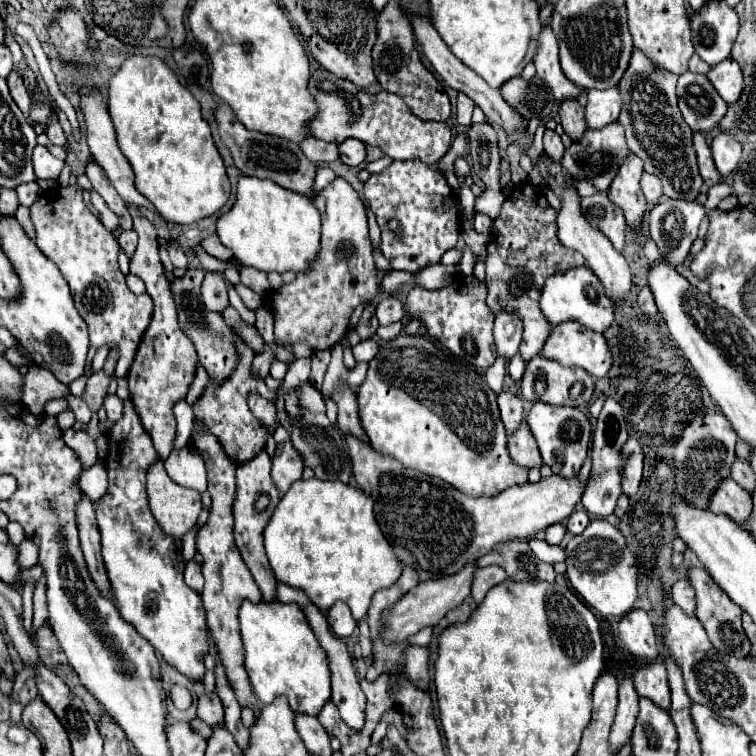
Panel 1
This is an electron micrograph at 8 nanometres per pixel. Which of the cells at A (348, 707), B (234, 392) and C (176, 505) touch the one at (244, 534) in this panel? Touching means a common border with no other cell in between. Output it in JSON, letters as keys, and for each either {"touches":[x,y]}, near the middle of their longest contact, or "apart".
{"A":{"touches":[276,591]},"B":{"touches":[251,458]},"C":"apart"}

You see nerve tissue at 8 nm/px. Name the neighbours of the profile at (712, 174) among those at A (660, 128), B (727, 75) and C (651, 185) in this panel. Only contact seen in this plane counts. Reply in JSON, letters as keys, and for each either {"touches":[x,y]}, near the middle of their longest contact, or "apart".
{"A":{"touches":[696,158]},"B":"apart","C":"apart"}

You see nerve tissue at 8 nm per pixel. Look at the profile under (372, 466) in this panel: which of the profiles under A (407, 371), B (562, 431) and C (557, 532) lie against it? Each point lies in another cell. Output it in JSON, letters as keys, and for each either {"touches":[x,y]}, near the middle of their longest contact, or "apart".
{"A":{"touches":[438,477]},"B":{"touches":[564,475]},"C":{"touches":[551,524]}}

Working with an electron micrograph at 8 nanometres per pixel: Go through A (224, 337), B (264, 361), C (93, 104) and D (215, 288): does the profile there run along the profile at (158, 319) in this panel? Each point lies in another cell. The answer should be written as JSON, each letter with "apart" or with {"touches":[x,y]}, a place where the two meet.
{"A":{"touches":[179,326]},"B":"apart","C":{"touches":[134,204]},"D":"apart"}

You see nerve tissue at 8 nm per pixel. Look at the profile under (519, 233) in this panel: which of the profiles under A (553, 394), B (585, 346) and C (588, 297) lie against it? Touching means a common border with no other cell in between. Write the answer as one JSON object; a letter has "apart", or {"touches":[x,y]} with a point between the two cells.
{"A":{"touches":[532,357]},"B":{"touches":[546,339]},"C":{"touches":[543,286]}}

